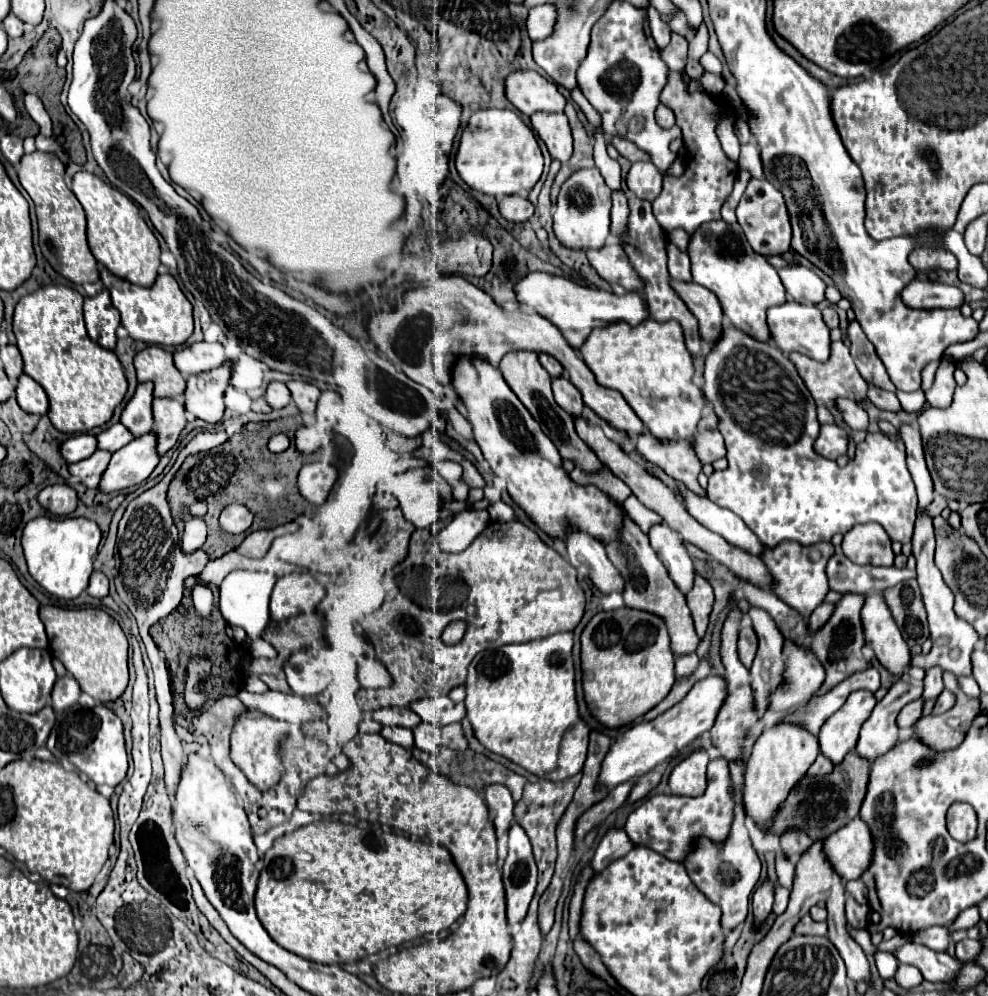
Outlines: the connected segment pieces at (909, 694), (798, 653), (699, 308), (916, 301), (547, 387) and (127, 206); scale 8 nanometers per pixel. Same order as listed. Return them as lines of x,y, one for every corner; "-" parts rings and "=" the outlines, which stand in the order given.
907,682
893,684
885,694
885,698
877,702
871,718
863,724
857,744
857,754
867,760
887,754
899,740
899,728
897,728
899,710
911,700
917,700
921,692
923,688
915,684
=
785,640
785,670
779,686
769,696
769,712
789,712
807,704
825,682
825,666
809,646
797,646
=
671,280
671,288
687,304
689,312
699,320
701,338
713,344
719,338
723,322
723,312
719,308
719,300
715,300
715,294
695,282
=
919,280
907,284
901,298
911,308
961,308
963,304
963,292
959,288
=
527,350
509,352
507,356
503,356
503,360
499,364
499,370
503,372
503,376
505,376
507,384
511,386
511,390
525,404
525,408
541,424
543,432
557,446
557,450
559,450
559,454
561,454
563,460
571,460
575,464
575,468
581,468
585,474
595,474
595,472
603,470
603,462
595,456
595,452
591,448
587,448
587,444
583,444
583,440
579,440
579,436
575,432
573,416
567,414
563,408
559,408
559,404
555,402
553,392
551,392
551,376
539,364
539,358
537,358
535,352
527,352
=
81,170
73,176
71,190
85,208
87,240
95,260
105,264
119,278
125,278
137,286
151,286
161,266
159,242
153,230
145,224
137,204
129,196
121,194
117,188
87,170

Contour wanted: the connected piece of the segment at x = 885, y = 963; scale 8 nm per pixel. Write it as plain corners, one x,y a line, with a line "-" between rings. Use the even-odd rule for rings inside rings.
875,952
875,964
883,980
893,978
899,966
899,962
895,960
895,956
891,956
891,952

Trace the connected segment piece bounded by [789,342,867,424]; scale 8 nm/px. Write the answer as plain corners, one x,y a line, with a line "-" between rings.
831,342
831,356
829,356
827,362
811,360
809,356
803,356
799,352
791,352
789,358
799,368
799,374
803,376
809,392
815,396
815,400
823,400
827,404
827,408
833,412
837,424
841,424
841,416
837,414
835,398
843,396
843,398
851,398
855,402
865,400
865,396
867,396
867,382
861,378
859,370
855,368
855,362
853,362
853,358
849,354
849,348
843,342

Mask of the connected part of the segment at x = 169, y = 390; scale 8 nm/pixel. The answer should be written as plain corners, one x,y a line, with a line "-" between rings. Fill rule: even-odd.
147,346
135,356
137,380
151,380
155,384
153,396
179,398
185,392
185,380
173,364
173,354
159,348

